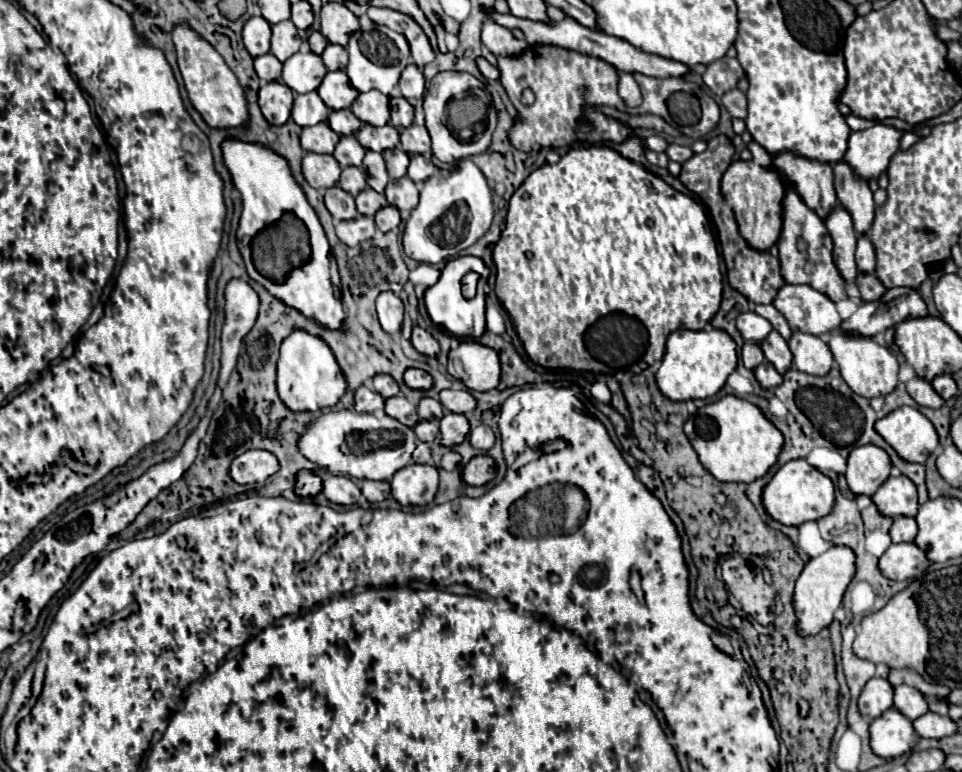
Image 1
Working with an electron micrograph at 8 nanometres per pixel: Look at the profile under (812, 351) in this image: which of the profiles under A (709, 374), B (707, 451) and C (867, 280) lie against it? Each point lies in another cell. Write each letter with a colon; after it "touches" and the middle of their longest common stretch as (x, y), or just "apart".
A: apart
B: apart
C: apart

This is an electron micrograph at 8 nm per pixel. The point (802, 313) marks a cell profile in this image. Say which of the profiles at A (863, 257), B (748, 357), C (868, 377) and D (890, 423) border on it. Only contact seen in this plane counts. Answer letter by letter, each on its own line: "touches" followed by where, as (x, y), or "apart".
A: apart
B: apart
C: touches (832, 331)
D: apart

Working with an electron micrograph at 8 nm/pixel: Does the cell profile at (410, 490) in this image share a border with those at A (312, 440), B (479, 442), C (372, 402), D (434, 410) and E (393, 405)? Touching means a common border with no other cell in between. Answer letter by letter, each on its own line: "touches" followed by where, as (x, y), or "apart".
A: touches (399, 469)
B: apart
C: apart
D: apart
E: apart

